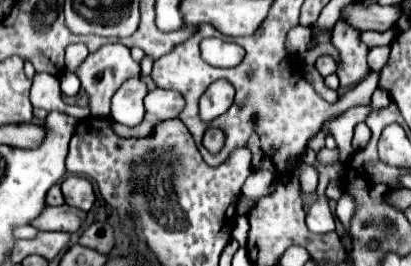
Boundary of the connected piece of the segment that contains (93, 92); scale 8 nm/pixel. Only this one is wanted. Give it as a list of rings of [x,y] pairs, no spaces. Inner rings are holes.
[[[107,43],[103,45],[99,51],[91,53],[75,71],[75,75],[81,81],[81,87],[89,93],[91,97],[91,113],[95,117],[109,117],[109,103],[111,97],[115,93],[115,89],[119,89],[119,85],[133,75],[140,75],[140,65],[133,61],[130,49],[121,43]]]

